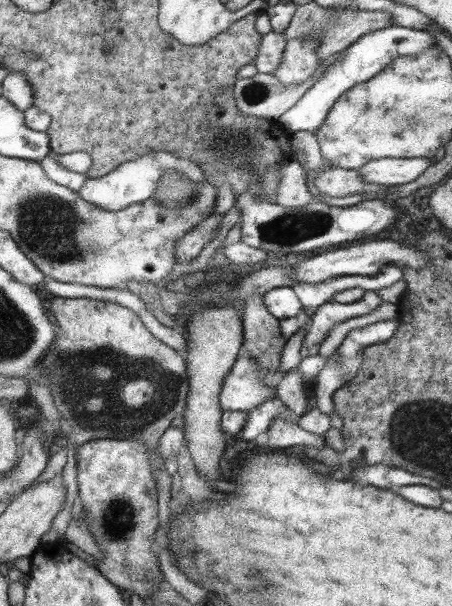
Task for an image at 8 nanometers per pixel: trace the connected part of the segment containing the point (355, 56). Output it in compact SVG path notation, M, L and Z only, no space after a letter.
M392 25L377 31L366 33L362 38L356 40L353 45L350 45L344 50L343 57L340 57L337 62L330 65L329 70L312 83L308 92L298 100L296 105L288 109L277 120L290 135L298 131L308 131L316 134L324 123L326 115L331 112L334 103L355 84L368 81L390 65L392 60L400 56L411 56L424 51L426 47L436 45L436 38L428 31L414 30L402 26Z

